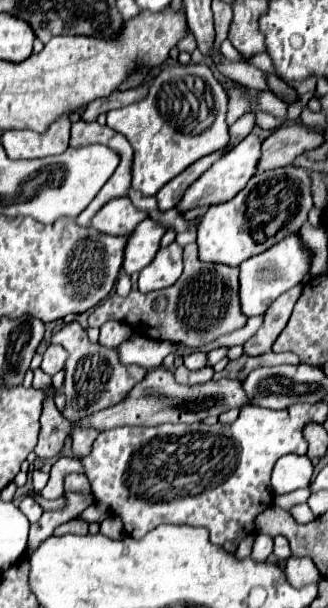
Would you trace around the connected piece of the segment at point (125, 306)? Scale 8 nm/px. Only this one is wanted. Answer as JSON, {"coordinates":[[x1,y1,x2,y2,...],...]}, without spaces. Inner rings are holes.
{"coordinates":[[189,243,183,249,183,275,167,289,141,293,131,291,125,299,119,299,119,295,111,295,101,305,93,309,89,315,89,327,101,327,109,319,125,321,135,331,143,329,143,335,159,341,171,341,171,343,183,343,187,347,201,347,207,345,221,335,233,333,241,327,245,327,247,317,241,311,239,303,239,267,229,267,221,263,205,263,199,259,197,243],[157,297,167,299,159,305,155,303],[181,303,183,303,183,317,181,317]]}

